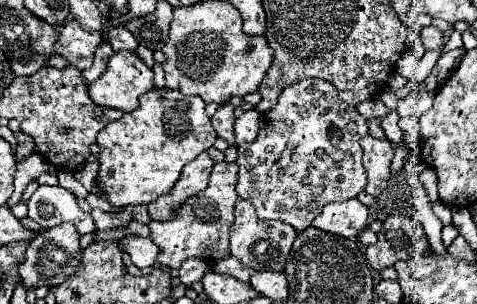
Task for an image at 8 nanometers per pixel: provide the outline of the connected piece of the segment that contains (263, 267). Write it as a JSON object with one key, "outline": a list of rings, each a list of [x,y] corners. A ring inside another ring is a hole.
{"outline":[[[240,199],[234,207],[234,223],[230,227],[230,255],[240,259],[246,267],[256,271],[282,271],[290,247],[296,239],[296,231],[282,221],[260,221],[250,201]]]}

